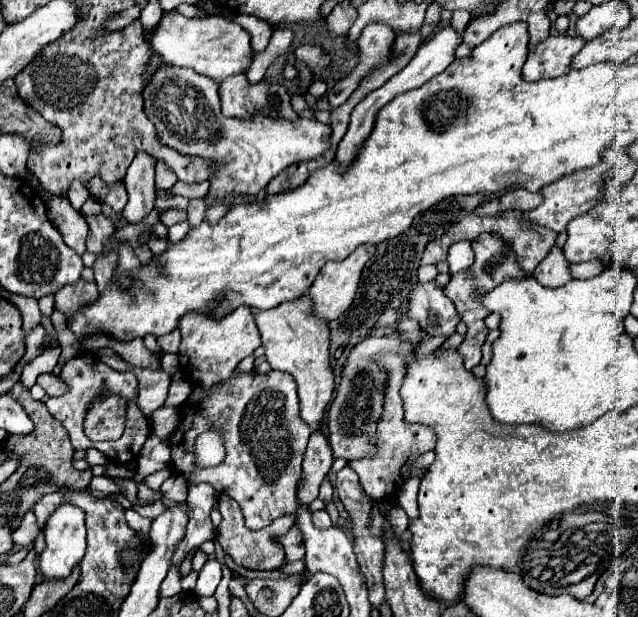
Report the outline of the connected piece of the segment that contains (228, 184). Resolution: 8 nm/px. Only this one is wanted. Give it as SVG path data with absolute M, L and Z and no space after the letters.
M161 67L151 85L145 87L145 113L155 123L163 145L185 155L199 155L219 161L219 173L211 177L209 197L225 197L229 193L257 195L283 169L325 155L331 145L331 127L311 119L269 119L255 117L251 121L227 119L221 113L217 83L185 67Z

